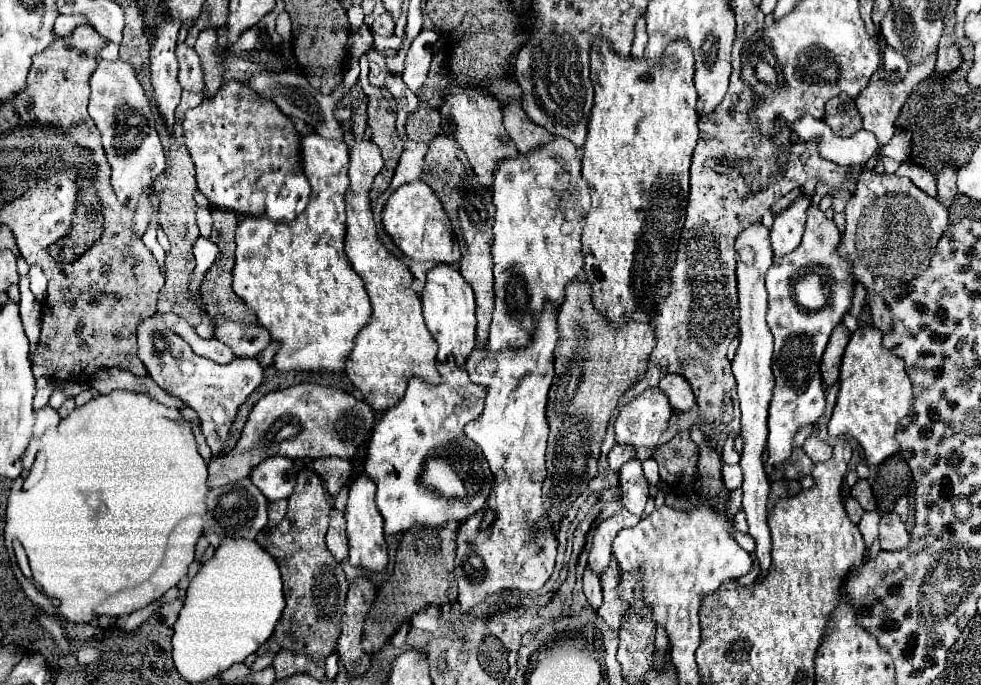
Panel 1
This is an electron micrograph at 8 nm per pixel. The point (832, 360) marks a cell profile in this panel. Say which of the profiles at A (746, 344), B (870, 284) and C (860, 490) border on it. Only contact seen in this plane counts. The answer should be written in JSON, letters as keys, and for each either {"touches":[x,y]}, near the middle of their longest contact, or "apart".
{"A":"apart","B":"apart","C":"apart"}

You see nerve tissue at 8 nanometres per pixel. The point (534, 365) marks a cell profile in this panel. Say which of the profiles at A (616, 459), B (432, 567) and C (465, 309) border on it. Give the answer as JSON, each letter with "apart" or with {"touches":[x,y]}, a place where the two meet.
{"A":"apart","B":{"touches":[454,561]},"C":{"touches":[468,355]}}

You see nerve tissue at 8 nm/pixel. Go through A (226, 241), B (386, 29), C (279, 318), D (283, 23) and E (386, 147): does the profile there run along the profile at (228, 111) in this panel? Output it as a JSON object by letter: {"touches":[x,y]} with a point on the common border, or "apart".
{"A":{"touches":[226,210]},"B":"apart","C":{"touches":[300,153]},"D":"apart","E":"apart"}

